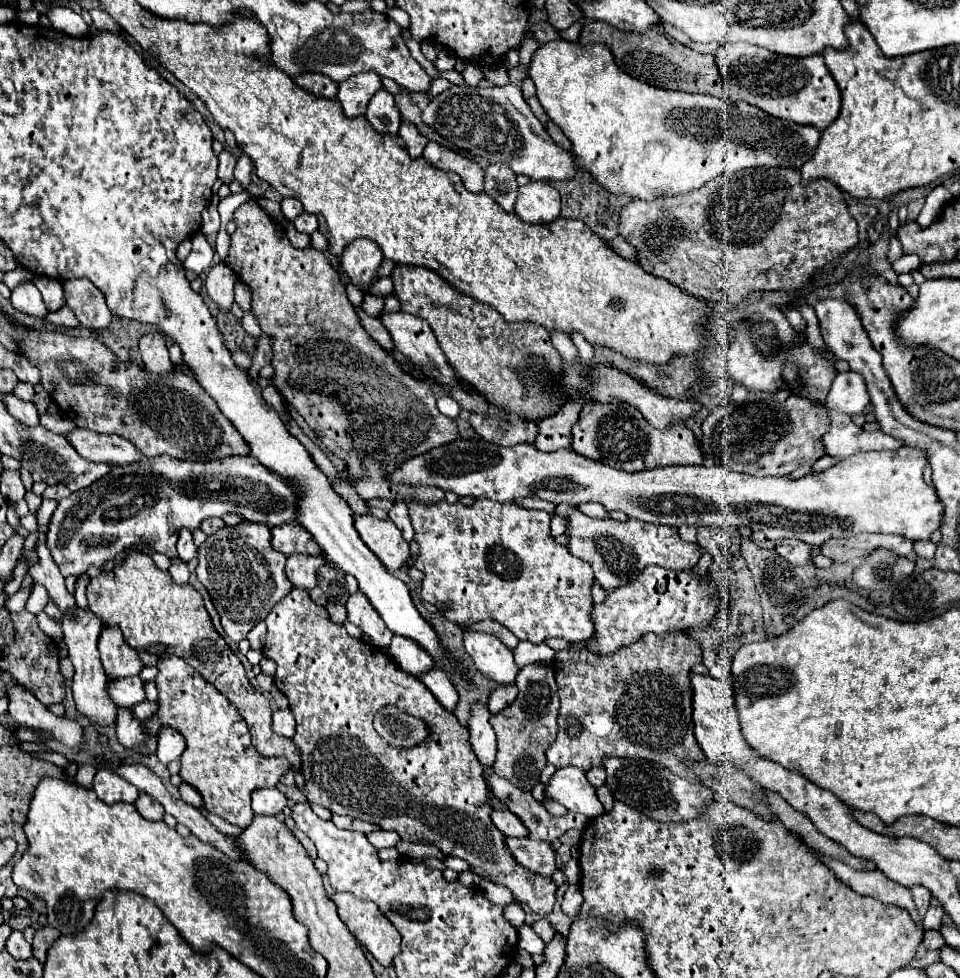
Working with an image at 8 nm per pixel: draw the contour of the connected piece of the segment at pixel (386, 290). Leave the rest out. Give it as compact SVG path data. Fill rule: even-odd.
M390 277L380 278L373 282L370 294L375 296L387 297L393 293L393 282Z

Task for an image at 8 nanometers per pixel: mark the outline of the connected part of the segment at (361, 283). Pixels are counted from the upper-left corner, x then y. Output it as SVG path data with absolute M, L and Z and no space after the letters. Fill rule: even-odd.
M359 238L345 248L341 262L351 282L359 288L365 288L369 282L377 278L377 270L383 262L383 254L375 242L367 238Z

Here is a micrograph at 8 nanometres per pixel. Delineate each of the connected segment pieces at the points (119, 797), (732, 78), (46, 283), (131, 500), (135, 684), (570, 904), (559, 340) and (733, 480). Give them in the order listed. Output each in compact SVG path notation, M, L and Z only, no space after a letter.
M105 768L97 770L95 780L93 780L93 790L107 804L115 804L115 802L131 802L133 804L139 796L139 790L135 786L131 786L127 780L123 780L121 776L117 776Z
M737 42L725 44L717 50L717 64L725 78L725 90L733 102L743 100L775 118L803 126L809 124L819 132L831 126L839 116L839 86L827 70L821 54L813 54L809 58L789 58L745 42Z
M37 276L37 278L33 278L33 284L39 288L45 304L47 304L47 310L55 312L55 310L59 310L61 306L65 306L63 290L61 290L61 282L59 282L59 280L45 278L45 276Z
M169 456L141 458L131 466L115 466L109 474L105 474L105 478L93 482L93 486L59 500L47 530L47 548L51 550L63 576L79 576L91 564L99 566L101 562L109 562L109 558L115 558L115 554L123 552L123 548L137 544L175 558L177 534L183 528L193 532L203 520L215 516L223 518L225 514L237 514L243 520L267 526L289 524L293 522L293 502L297 502L297 494L293 494L281 478L273 478L273 474L269 474L269 470L265 470L265 466L261 466L253 456L229 456L211 462L185 462Z
M129 676L129 678L117 678L117 682L107 680L107 694L113 700L117 708L121 706L133 706L145 700L143 692L143 682L139 676Z
M571 884L563 896L563 902L561 902L561 910L565 912L565 916L569 920L577 920L579 918L579 912L581 912L581 902L583 902L583 896L581 896L581 890L577 884Z
M551 332L551 342L559 350L559 354L563 356L565 362L573 362L577 358L577 350L575 350L575 346L569 340L567 334L563 334L563 332Z
M457 438L445 446L439 446L439 448L433 448L421 456L413 456L409 460L405 460L401 466L397 466L391 474L385 474L387 482L389 484L413 484L413 486L435 486L435 488L441 488L443 492L455 492L457 496L471 496L475 500L481 500L481 498L489 498L489 500L495 500L495 502L501 502L501 504L511 504L511 502L517 502L517 500L523 500L523 498L535 498L535 500L545 500L545 502L551 502L555 506L559 504L567 504L567 506L581 506L581 504L587 504L587 502L599 502L603 504L607 510L621 510L625 512L627 516L631 518L637 518L637 520L643 520L643 522L651 522L651 524L657 524L657 526L673 526L673 528L679 528L679 526L719 526L719 528L725 528L725 526L749 526L751 530L761 530L765 532L765 536L769 540L775 540L775 538L797 538L797 540L803 540L811 546L821 546L825 540L829 538L849 538L857 532L869 532L869 534L897 534L905 540L911 540L911 542L921 542L921 540L929 540L931 534L935 530L939 530L941 522L943 522L943 506L941 506L941 500L937 498L937 492L931 484L925 484L923 480L923 468L925 468L927 460L925 460L925 454L921 454L919 450L911 450L911 448L899 448L899 450L881 450L881 452L869 452L869 454L859 454L855 458L849 458L849 460L841 460L837 466L831 466L829 470L821 472L821 474L807 474L799 480L791 480L787 476L781 476L781 478L755 478L755 476L749 476L749 474L741 474L741 472L733 472L725 466L665 466L665 468L659 468L659 470L643 470L643 472L621 472L621 470L615 470L603 462L597 462L597 460L591 460L591 458L585 458L573 450L557 450L557 452L541 452L535 444L515 444L515 446L497 446L493 442L485 442L483 438Z

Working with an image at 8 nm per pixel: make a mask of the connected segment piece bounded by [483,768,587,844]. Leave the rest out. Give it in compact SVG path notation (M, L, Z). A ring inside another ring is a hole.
M483 768L483 776L485 776L485 782L487 782L489 790L493 792L493 796L495 796L497 800L501 800L503 804L507 804L507 808L509 808L513 814L517 814L517 818L521 818L521 822L523 822L525 828L529 830L529 838L531 838L531 840L537 840L537 842L541 840L541 842L549 842L549 844L551 844L551 842L555 842L559 836L563 836L567 830L573 830L573 828L575 828L575 830L583 830L585 824L587 824L587 818L585 818L583 814L569 812L569 814L560 817L549 814L549 812L545 810L545 806L533 798L531 792L519 790L519 788L513 786L509 780L503 780L501 776L495 774L493 768L489 768L489 770Z

